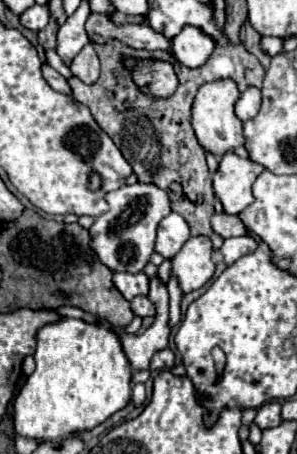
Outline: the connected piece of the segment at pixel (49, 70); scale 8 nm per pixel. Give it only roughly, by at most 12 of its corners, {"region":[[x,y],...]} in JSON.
{"region":[[47,63],[41,65],[43,79],[61,93],[69,93],[67,79]]}

